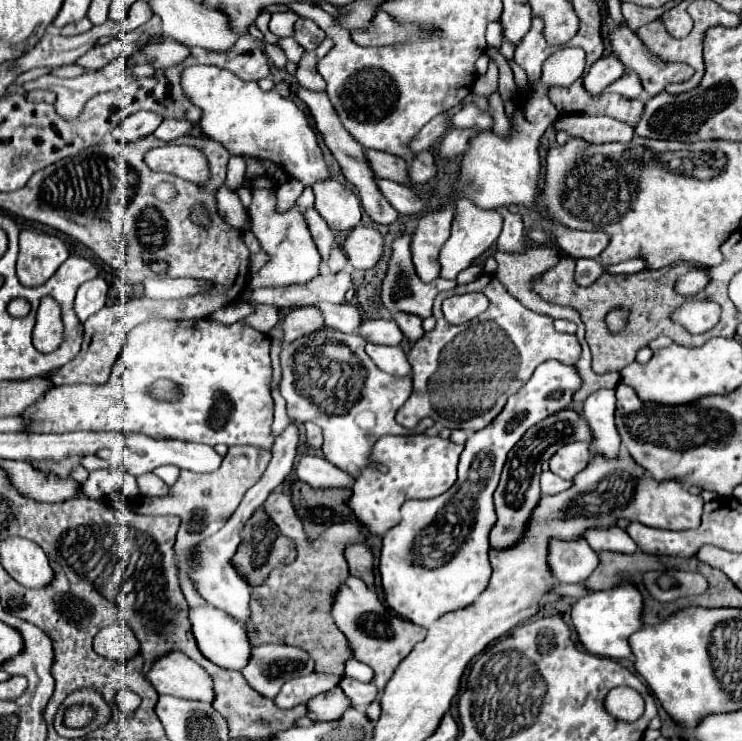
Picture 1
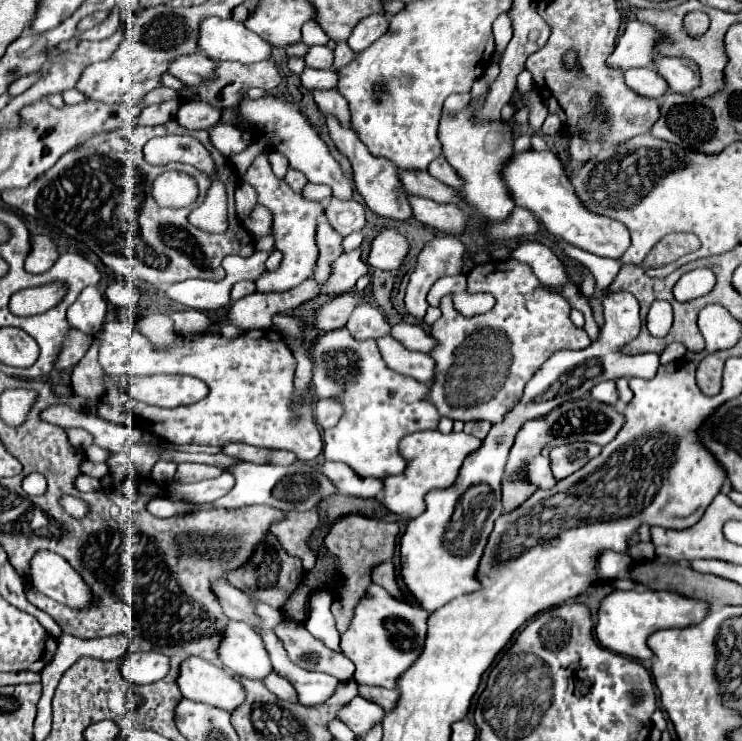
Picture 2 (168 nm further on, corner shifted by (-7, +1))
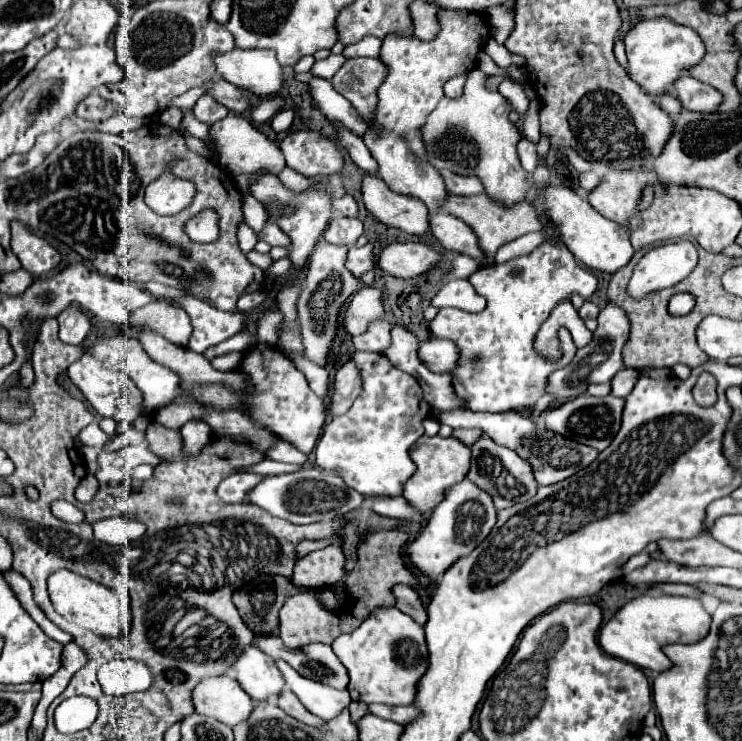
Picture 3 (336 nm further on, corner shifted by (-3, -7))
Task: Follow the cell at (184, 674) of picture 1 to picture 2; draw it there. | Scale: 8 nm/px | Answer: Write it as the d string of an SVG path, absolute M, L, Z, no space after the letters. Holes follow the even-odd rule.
M191 656L181 664L177 684L185 698L233 712L245 700L243 686L225 668Z

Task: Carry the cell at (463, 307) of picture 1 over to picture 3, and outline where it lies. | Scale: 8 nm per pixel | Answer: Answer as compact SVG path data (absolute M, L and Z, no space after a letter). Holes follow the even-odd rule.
M449 278L443 288L437 292L437 296L431 300L431 306L435 308L445 308L445 306L451 306L451 308L459 308L459 310L465 310L465 312L483 312L485 310L485 300L483 296L479 296L469 280L455 280L455 278Z

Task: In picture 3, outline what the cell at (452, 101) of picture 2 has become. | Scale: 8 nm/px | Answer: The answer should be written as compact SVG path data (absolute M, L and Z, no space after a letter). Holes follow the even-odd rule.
M457 76L457 78L451 78L451 82L445 84L445 96L447 98L461 98L463 96L463 84L465 84L465 78L463 76Z

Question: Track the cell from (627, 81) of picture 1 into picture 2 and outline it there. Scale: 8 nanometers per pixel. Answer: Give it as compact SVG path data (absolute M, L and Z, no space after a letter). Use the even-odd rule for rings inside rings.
M629 68L625 72L625 82L631 90L649 98L661 98L669 90L667 82L651 68Z

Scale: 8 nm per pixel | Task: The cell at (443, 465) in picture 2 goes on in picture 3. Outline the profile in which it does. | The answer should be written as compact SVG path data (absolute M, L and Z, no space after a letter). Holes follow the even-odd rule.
M421 436L409 450L411 460L415 462L417 470L415 474L405 482L403 486L403 498L411 508L415 508L421 514L429 514L435 504L443 498L443 490L461 482L469 468L471 468L471 448L461 444L457 438L441 438L441 436Z

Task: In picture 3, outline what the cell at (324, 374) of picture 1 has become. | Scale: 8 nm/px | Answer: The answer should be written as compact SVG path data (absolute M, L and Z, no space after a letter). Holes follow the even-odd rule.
M353 352L349 360L353 360L357 370L361 372L363 392L359 394L351 410L325 424L324 432L315 448L315 462L319 468L335 472L349 488L355 488L365 496L399 496L403 484L415 472L415 464L409 458L409 448L415 444L417 438L425 434L423 420L429 416L431 406L425 404L417 380L391 366L385 356L381 362L381 354L377 352Z

